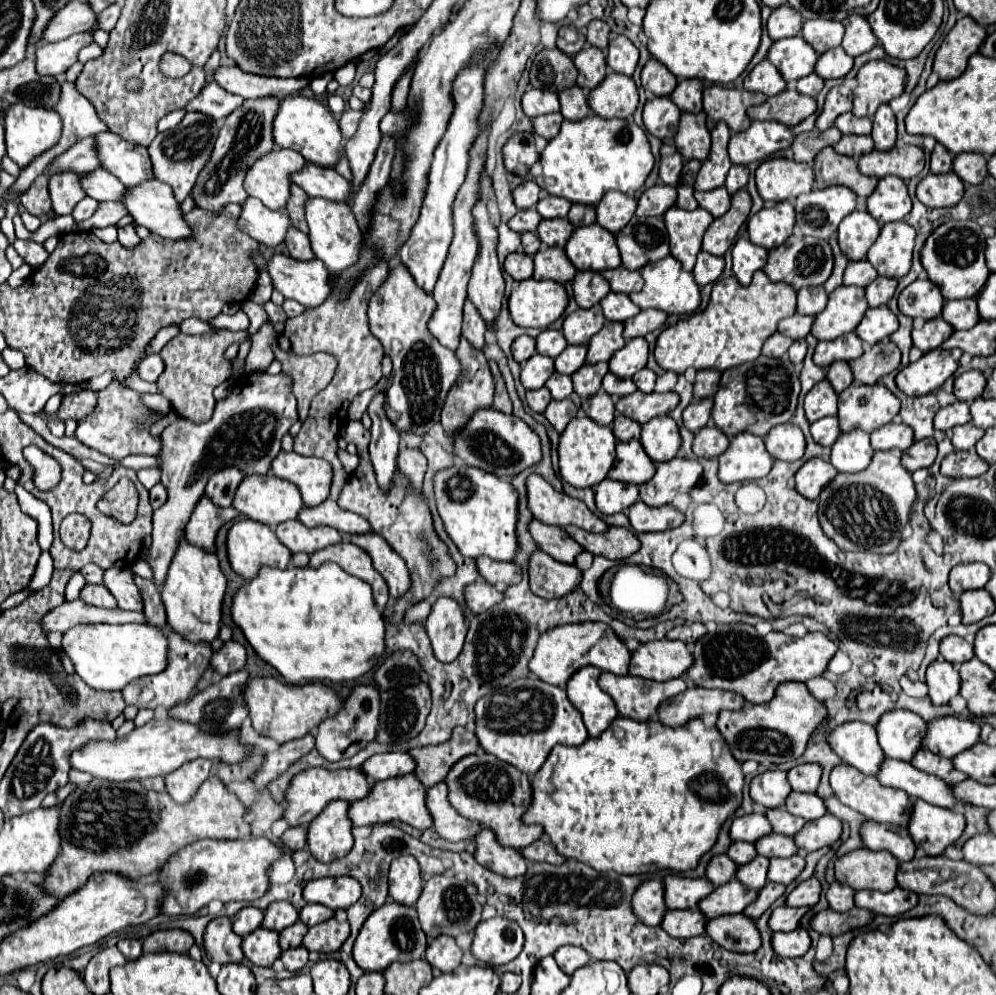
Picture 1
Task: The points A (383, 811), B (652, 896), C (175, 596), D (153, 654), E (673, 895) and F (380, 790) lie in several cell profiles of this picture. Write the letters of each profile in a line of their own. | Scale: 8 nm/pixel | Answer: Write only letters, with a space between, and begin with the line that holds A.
A F
B
C
D
E

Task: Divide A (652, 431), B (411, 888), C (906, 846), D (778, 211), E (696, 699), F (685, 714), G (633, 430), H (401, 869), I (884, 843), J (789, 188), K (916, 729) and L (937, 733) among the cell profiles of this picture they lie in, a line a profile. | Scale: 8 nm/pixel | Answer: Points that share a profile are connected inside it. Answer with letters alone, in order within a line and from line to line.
A
B H
C I
D
E F
G
J
K
L

